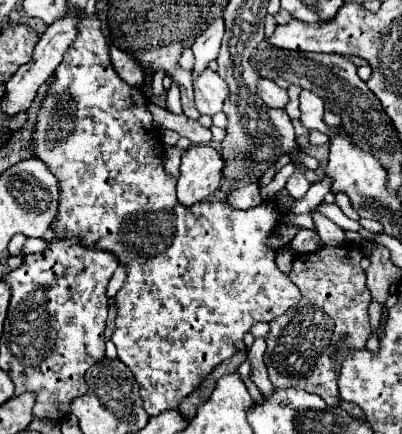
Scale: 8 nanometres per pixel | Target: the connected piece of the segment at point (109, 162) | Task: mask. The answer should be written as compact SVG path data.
M88 17L80 21L80 33L78 39L70 45L68 53L64 55L64 61L58 65L56 69L56 81L52 83L42 109L38 113L38 121L36 121L36 129L34 129L34 153L38 159L42 159L52 173L58 179L58 187L60 187L60 213L56 217L56 221L52 223L56 235L60 237L72 237L78 235L86 245L96 245L98 249L110 249L120 263L126 265L128 269L128 277L124 287L118 291L116 295L116 305L118 305L118 319L116 319L116 329L112 333L112 341L118 349L118 359L122 363L126 363L130 367L130 371L134 373L138 385L140 385L140 397L144 403L144 409L150 417L168 411L168 409L176 409L180 405L180 401L192 393L194 389L198 389L198 385L206 379L206 375L220 365L222 361L226 361L228 357L232 357L236 353L234 341L242 339L248 329L258 323L258 321L272 321L274 317L286 313L290 307L296 307L300 301L300 289L288 279L286 273L282 273L276 265L276 251L268 245L268 237L272 235L272 231L276 229L278 221L282 219L278 209L272 203L260 203L258 207L246 209L246 211L238 211L232 209L226 201L202 201L196 203L192 207L182 207L176 199L176 181L172 177L166 175L164 171L164 147L160 141L158 131L152 131L152 115L146 109L148 99L144 97L144 93L136 87L128 87L112 69L110 65L110 57L108 57L108 43L102 35L100 29L100 21L98 17Z

